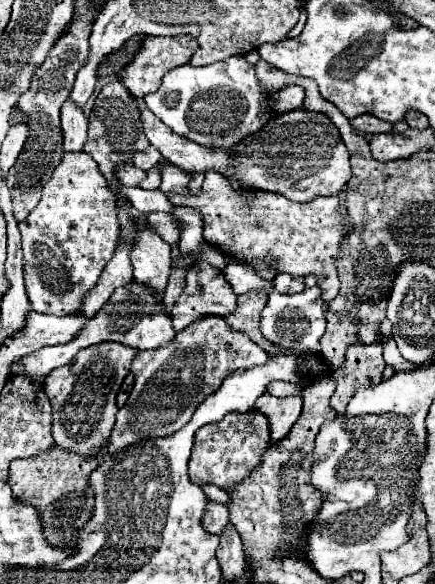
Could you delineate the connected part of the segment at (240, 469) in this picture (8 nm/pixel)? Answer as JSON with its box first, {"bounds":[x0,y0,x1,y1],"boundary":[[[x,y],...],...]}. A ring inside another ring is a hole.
{"bounds":[189,411,269,491],"boundary":[[[259,411],[225,415],[223,421],[205,425],[195,433],[195,445],[189,459],[189,479],[195,485],[215,485],[233,491],[255,467],[261,465],[263,453],[269,447],[269,423]]]}

